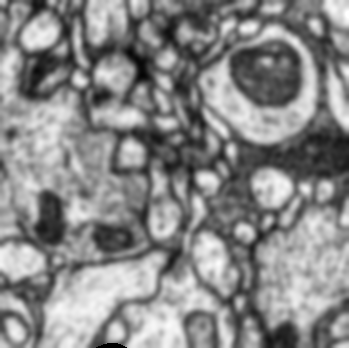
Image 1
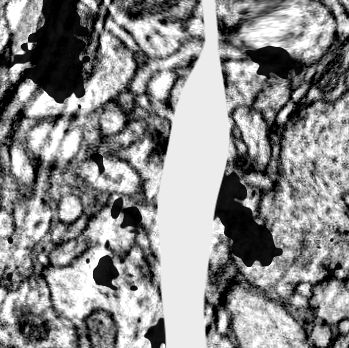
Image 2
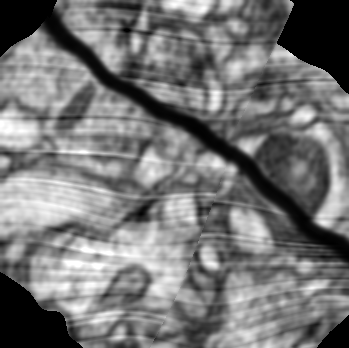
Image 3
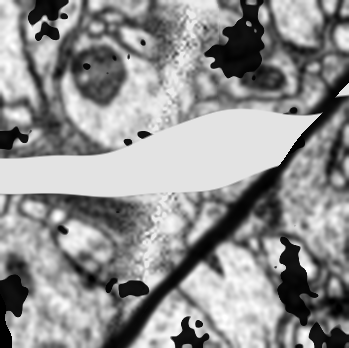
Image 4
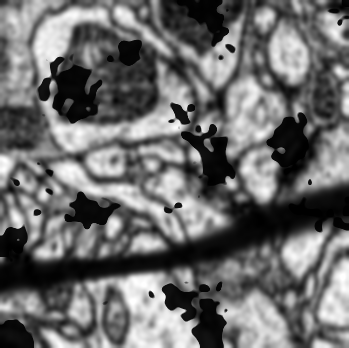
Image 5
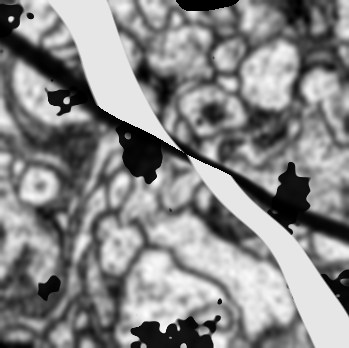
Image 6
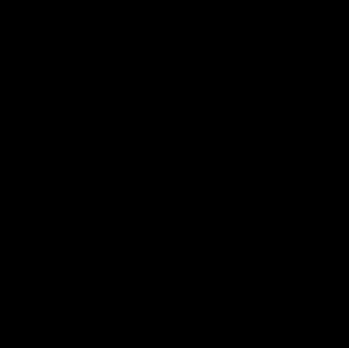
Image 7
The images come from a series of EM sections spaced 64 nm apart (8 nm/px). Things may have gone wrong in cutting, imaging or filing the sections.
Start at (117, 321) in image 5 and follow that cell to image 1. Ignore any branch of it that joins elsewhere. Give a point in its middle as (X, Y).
(200, 334)

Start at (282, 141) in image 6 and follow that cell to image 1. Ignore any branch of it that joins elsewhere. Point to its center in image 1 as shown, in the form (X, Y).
(114, 74)

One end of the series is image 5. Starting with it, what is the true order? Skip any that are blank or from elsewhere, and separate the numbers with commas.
5, 2, 3, 1, 4, 6

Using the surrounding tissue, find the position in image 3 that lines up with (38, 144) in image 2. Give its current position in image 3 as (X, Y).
(258, 231)

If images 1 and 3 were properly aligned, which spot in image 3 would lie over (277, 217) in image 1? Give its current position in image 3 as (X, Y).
(250, 265)

